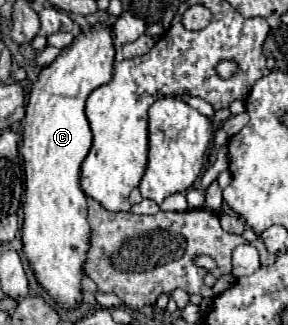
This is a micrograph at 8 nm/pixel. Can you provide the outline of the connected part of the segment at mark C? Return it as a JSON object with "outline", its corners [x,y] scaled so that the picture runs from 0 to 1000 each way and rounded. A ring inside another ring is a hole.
{"outline":[[[319,77],[285,89],[257,126],[215,151],[215,163],[160,200],[132,243],[118,249],[90,323],[83,360],[83,422],[76,422],[76,483],[90,532],[90,612],[83,612],[83,692],[76,748],[83,785],[132,858],[132,871],[222,945],[257,945],[278,908],[278,852],[299,772],[313,760],[313,692],[299,680],[299,600],[278,582],[278,514],[319,446],[319,403],[292,354],[299,298],[347,262],[382,255],[396,206],[396,95],[375,77]]]}

